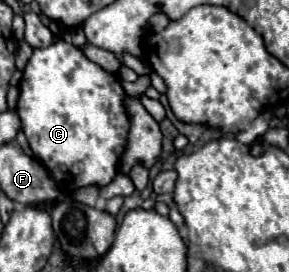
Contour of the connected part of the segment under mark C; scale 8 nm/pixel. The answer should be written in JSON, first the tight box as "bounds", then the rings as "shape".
{"bounds":[17,38,129,194],"shape":[[[59,38],[47,48],[33,50],[33,56],[29,58],[19,84],[19,92],[21,94],[19,94],[17,114],[21,118],[27,142],[35,158],[47,164],[51,178],[55,180],[61,192],[69,194],[75,188],[91,186],[91,184],[105,186],[115,178],[119,158],[125,150],[129,116],[123,108],[125,92],[113,74],[105,72],[99,64],[91,62],[79,48]]]}

